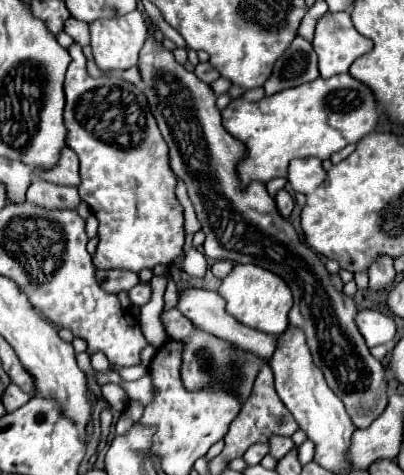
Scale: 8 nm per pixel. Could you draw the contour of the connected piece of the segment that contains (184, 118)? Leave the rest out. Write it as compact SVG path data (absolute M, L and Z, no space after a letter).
M151 34L145 40L145 46L141 48L139 54L139 64L137 64L139 72L141 72L141 90L145 92L151 112L157 120L157 126L169 146L169 164L171 170L181 176L187 184L187 192L189 198L195 206L197 218L203 224L203 232L207 236L205 242L205 254L211 260L231 260L231 262L239 262L239 264L257 264L265 270L271 270L273 274L281 276L291 292L293 292L293 308L289 312L289 322L293 326L299 326L305 336L307 336L307 344L311 348L313 360L315 364L321 368L321 372L325 374L325 380L329 384L329 388L335 392L335 396L341 398L341 402L345 404L347 414L351 416L353 424L357 428L369 426L375 416L381 416L381 412L387 406L387 382L385 382L385 370L381 366L379 360L375 360L361 336L361 332L357 330L357 324L353 322L357 308L355 302L345 296L343 290L343 282L337 274L329 274L323 260L305 244L299 240L297 232L293 230L293 226L279 216L275 200L267 194L265 186L261 182L249 184L247 190L239 188L239 178L237 178L237 162L243 158L243 150L245 146L235 140L221 124L221 112L215 104L217 96L211 90L209 84L201 82L195 72L185 70L173 56L171 50L167 50L161 42L157 42Z

